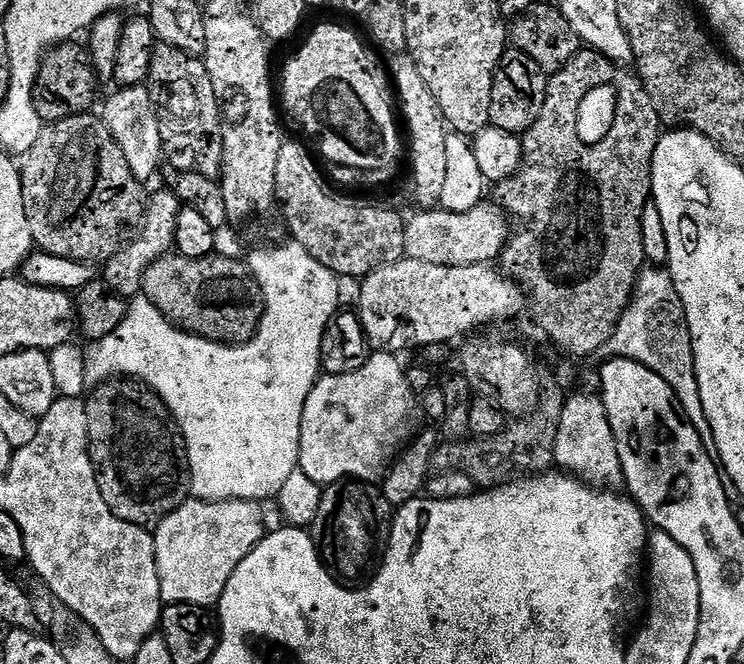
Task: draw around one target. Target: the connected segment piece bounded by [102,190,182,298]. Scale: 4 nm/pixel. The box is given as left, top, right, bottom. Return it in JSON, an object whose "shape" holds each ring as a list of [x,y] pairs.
{"shape":[[[171,190],[156,192],[153,196],[151,193],[147,197],[144,205],[144,219],[138,231],[120,251],[115,252],[102,264],[102,279],[117,294],[125,298],[135,298],[141,295],[144,287],[144,269],[149,268],[159,256],[165,255],[166,250],[171,249],[176,243],[176,219],[181,207],[182,201]]]}

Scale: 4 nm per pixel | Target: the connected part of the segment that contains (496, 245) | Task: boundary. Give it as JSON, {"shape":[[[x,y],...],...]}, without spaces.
{"shape":[[[481,202],[465,212],[420,210],[417,213],[417,216],[409,215],[404,226],[407,259],[430,262],[434,266],[492,264],[508,245],[510,217],[495,202]]]}

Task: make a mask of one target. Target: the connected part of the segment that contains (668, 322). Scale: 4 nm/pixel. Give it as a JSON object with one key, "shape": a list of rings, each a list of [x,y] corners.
{"shape":[[[648,266],[641,271],[640,277],[636,279],[636,289],[632,292],[632,301],[628,304],[627,310],[620,315],[620,321],[616,329],[612,331],[612,337],[608,339],[606,352],[609,357],[621,360],[633,360],[658,374],[658,378],[666,378],[674,390],[680,409],[684,411],[684,417],[698,430],[698,438],[702,438],[702,446],[706,450],[715,453],[714,434],[710,431],[710,422],[706,422],[706,410],[702,410],[702,394],[698,394],[698,374],[694,370],[694,350],[688,323],[684,317],[682,298],[678,298],[678,290],[672,281],[672,275],[663,267]]]}

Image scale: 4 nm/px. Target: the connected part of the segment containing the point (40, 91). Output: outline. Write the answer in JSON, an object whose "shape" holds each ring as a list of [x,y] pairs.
{"shape":[[[65,42],[56,45],[45,55],[41,62],[40,73],[33,90],[33,104],[41,116],[44,124],[53,124],[59,120],[65,120],[71,116],[83,116],[89,111],[88,108],[96,100],[96,69],[92,67],[92,58],[87,47],[79,48],[76,42]]]}

